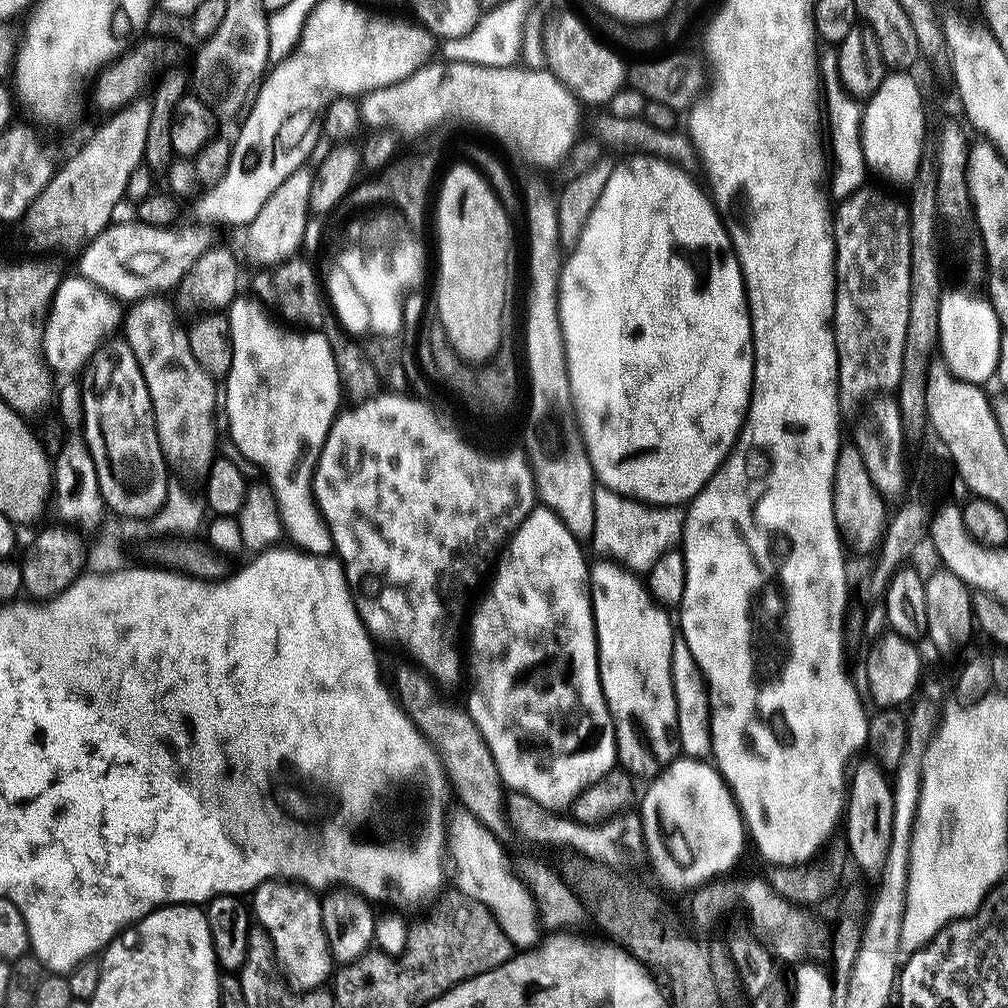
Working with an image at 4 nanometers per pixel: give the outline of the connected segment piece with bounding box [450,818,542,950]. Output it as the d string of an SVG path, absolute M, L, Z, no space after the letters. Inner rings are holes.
M474 818L460 820L452 828L450 848L456 862L456 880L465 892L465 897L475 903L485 904L499 922L500 928L510 938L510 942L520 950L537 947L542 940L542 925L537 913L537 903L533 891L521 877L512 873L508 856L504 853L501 841L482 822Z

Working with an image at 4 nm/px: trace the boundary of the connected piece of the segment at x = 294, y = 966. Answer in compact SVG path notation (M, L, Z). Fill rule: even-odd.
M277 878L258 885L250 899L251 915L255 923L257 920L268 931L268 936L272 939L272 952L276 955L276 964L280 967L285 982L296 988L292 990L308 994L319 989L316 988L319 984L327 985L330 980L330 953L322 926L321 897L307 887Z

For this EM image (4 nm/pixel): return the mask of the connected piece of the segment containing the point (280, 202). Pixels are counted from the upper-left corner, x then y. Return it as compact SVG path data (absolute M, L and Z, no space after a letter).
M308 166L300 167L270 194L270 198L258 210L258 214L253 218L251 224L247 225L248 244L252 247L252 252L267 266L275 266L281 262L292 258L297 251L301 251L304 243L304 231L306 222L310 215L312 203L310 194L312 193L313 169Z

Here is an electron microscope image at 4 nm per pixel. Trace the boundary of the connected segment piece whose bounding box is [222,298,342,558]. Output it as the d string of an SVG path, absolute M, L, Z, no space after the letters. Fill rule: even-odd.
M237 298L228 305L226 315L228 317L228 334L232 342L232 365L226 377L228 383L228 393L223 393L222 408L228 411L228 433L227 435L238 446L238 450L242 454L246 454L246 458L250 458L250 462L256 464L257 469L261 473L265 472L266 482L274 490L276 501L280 507L280 513L284 516L284 531L287 539L299 551L307 552L309 556L318 556L321 558L327 557L333 551L332 536L328 533L327 525L324 523L323 517L316 507L316 500L312 497L312 476L316 473L316 463L320 457L322 446L326 442L326 438L330 434L332 424L336 421L338 409L341 407L340 396L342 397L342 389L340 379L338 378L338 370L334 366L334 354L330 350L330 342L324 337L323 331L308 330L300 332L287 332L284 328L279 328L270 317L264 313L265 305L259 299L251 298L252 300L243 300Z

